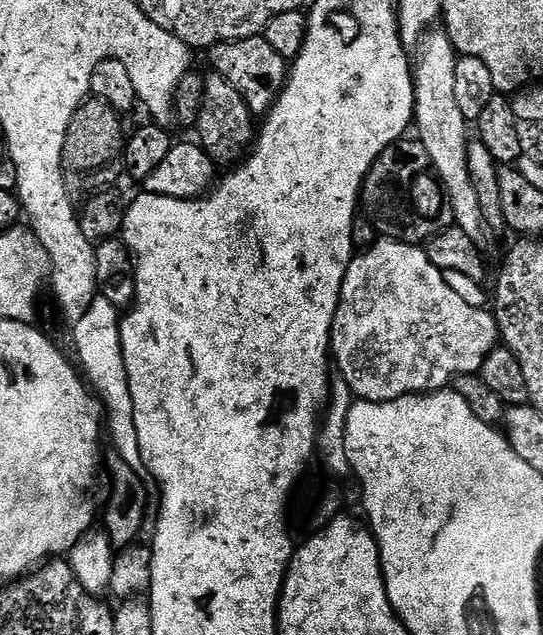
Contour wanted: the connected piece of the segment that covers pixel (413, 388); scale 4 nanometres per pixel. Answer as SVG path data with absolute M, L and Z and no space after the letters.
M379 240L376 241L375 245L366 247L362 252L356 253L352 257L347 269L347 275L343 281L339 307L331 325L330 357L333 359L334 365L335 362L339 365L338 377L346 380L352 395L356 399L364 402L388 402L389 400L404 398L410 394L426 394L433 390L450 387L453 380L461 374L478 374L485 364L485 360L490 356L491 351L496 349L500 342L499 326L495 322L494 313L490 309L474 306L465 300L461 300L461 296L457 296L457 292L453 292L453 288L449 288L449 284L445 284L443 271L431 263L426 249L422 245L410 246L407 242Z

